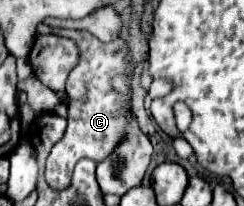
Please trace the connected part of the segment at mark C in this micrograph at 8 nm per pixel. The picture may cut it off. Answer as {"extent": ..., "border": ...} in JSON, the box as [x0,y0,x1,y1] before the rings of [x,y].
{"extent":[37,24,133,190],"border":[[[41,24],[37,28],[37,32],[39,34],[51,32],[51,34],[69,38],[79,48],[79,64],[71,70],[71,74],[67,78],[67,94],[69,94],[67,96],[69,98],[67,132],[61,138],[61,142],[57,142],[51,150],[51,154],[47,156],[47,170],[45,170],[47,182],[53,188],[63,190],[65,186],[69,186],[69,178],[72,177],[77,160],[91,158],[95,162],[101,162],[125,138],[125,124],[129,122],[131,110],[127,110],[127,106],[121,100],[121,94],[117,94],[117,90],[113,88],[111,82],[113,82],[115,76],[127,76],[127,74],[129,74],[129,78],[133,76],[131,66],[125,62],[129,46],[121,38],[105,44],[89,32],[51,28],[51,26],[45,26],[45,24]]]}

